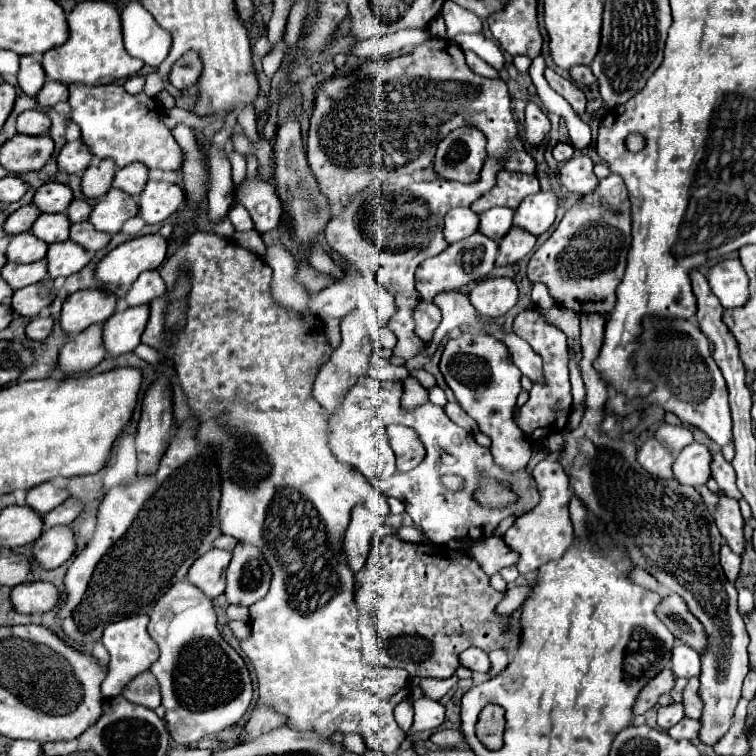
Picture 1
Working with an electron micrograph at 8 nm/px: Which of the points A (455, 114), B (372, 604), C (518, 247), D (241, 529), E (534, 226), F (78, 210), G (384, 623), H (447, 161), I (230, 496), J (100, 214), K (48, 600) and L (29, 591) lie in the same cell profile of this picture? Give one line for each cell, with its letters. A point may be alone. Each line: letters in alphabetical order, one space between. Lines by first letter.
A
B G
C
D I
E
F
H
J
K L

